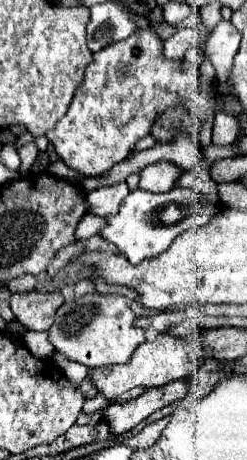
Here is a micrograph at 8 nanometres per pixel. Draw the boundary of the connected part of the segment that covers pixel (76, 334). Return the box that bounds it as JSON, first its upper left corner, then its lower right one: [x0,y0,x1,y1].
[49,293,145,369]

